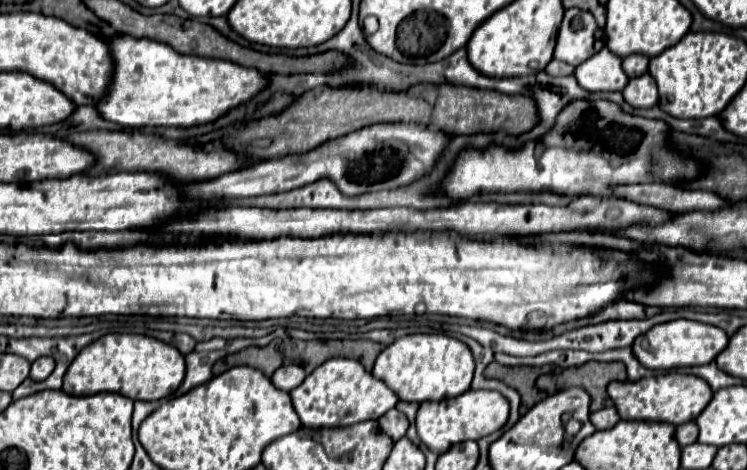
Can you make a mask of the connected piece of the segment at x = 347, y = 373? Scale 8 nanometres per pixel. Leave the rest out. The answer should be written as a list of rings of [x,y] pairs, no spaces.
[[[329,359],[319,365],[305,381],[291,391],[293,407],[303,427],[347,427],[369,419],[379,419],[393,409],[399,397],[377,377],[373,377],[355,359]]]

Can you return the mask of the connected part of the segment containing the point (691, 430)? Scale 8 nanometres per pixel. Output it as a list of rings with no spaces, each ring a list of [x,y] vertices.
[[[683,423],[681,427],[677,427],[675,437],[681,447],[695,443],[697,441],[697,423]]]

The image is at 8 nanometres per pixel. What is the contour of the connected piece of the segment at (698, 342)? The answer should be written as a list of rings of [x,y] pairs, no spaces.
[[[675,319],[669,323],[661,323],[653,329],[649,329],[637,343],[633,343],[633,351],[637,359],[647,369],[659,369],[659,371],[669,371],[677,367],[691,367],[691,365],[705,365],[713,361],[729,343],[729,337],[723,329],[715,325],[705,325],[699,321],[687,321],[687,319]]]

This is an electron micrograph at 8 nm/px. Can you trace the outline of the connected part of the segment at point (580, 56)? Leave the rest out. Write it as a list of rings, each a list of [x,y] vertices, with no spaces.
[[[577,7],[567,9],[557,31],[557,43],[553,59],[569,63],[573,67],[581,65],[597,51],[601,51],[603,39],[599,39],[599,27],[589,11]]]

